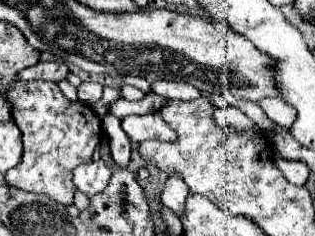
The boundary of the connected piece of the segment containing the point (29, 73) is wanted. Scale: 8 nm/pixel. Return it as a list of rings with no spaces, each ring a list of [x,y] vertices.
[[[39,62],[27,70],[21,70],[19,72],[19,78],[21,80],[53,80],[53,82],[59,82],[67,76],[69,68],[65,64],[59,64],[59,62]]]

